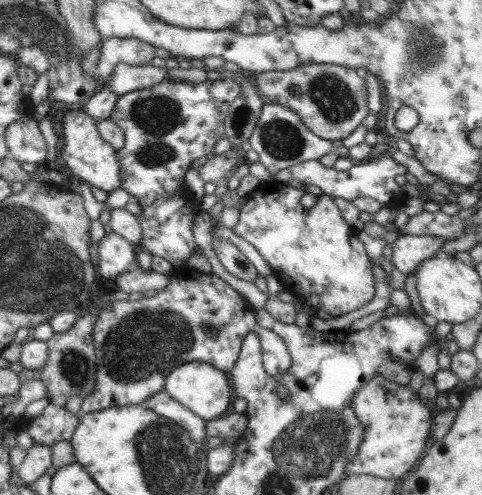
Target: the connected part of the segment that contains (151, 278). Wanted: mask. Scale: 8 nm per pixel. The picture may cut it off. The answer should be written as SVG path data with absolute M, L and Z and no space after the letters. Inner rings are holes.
M135 266L131 270L114 278L114 283L118 290L122 292L140 292L146 295L161 291L168 286L170 275L160 274L160 272L144 271Z

